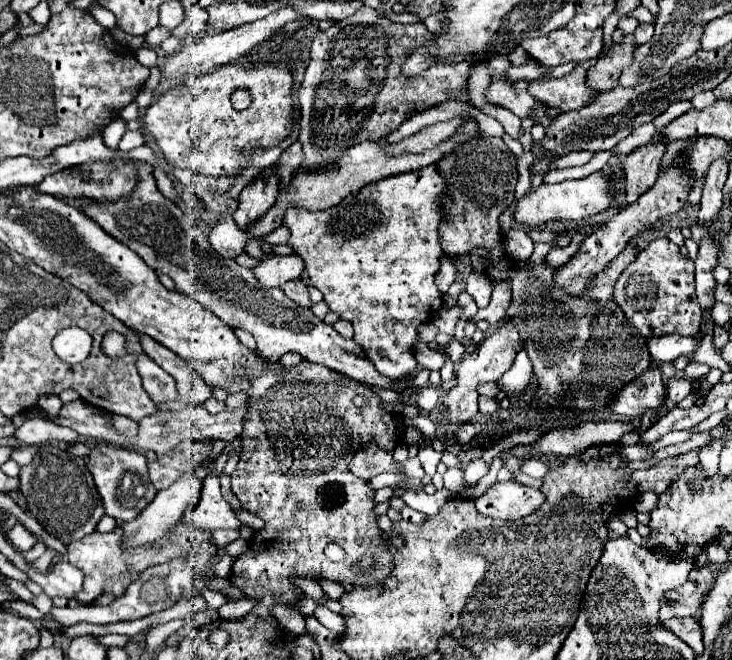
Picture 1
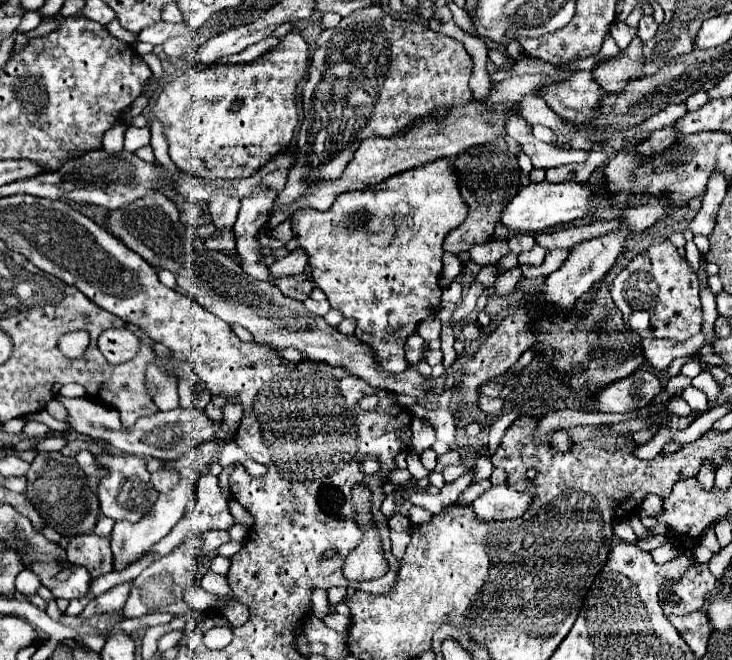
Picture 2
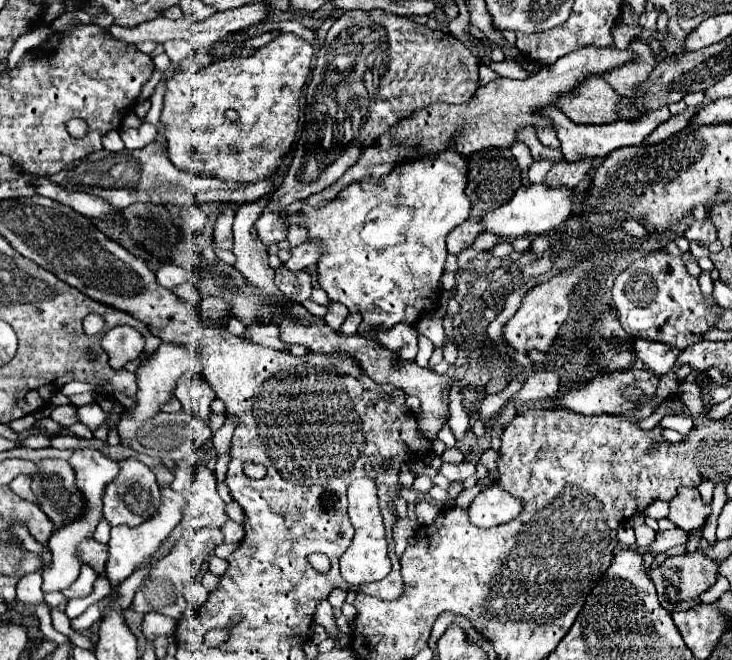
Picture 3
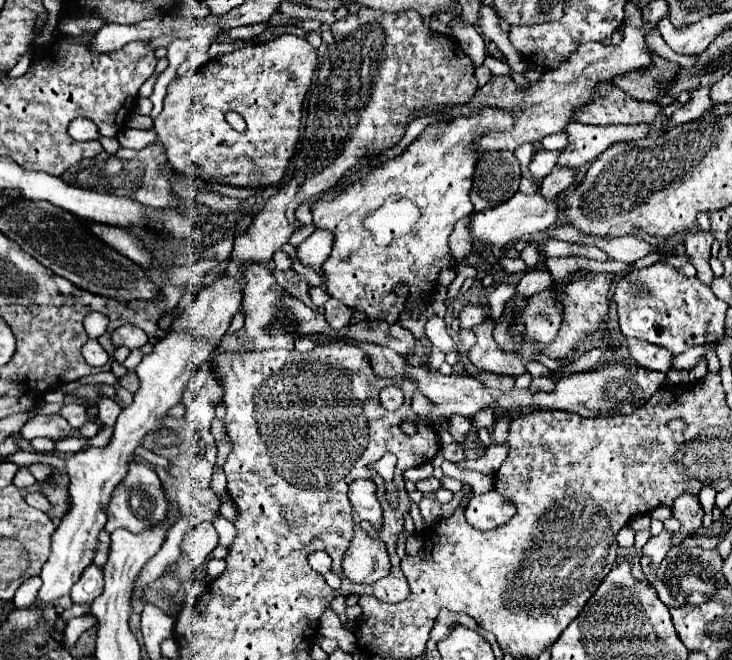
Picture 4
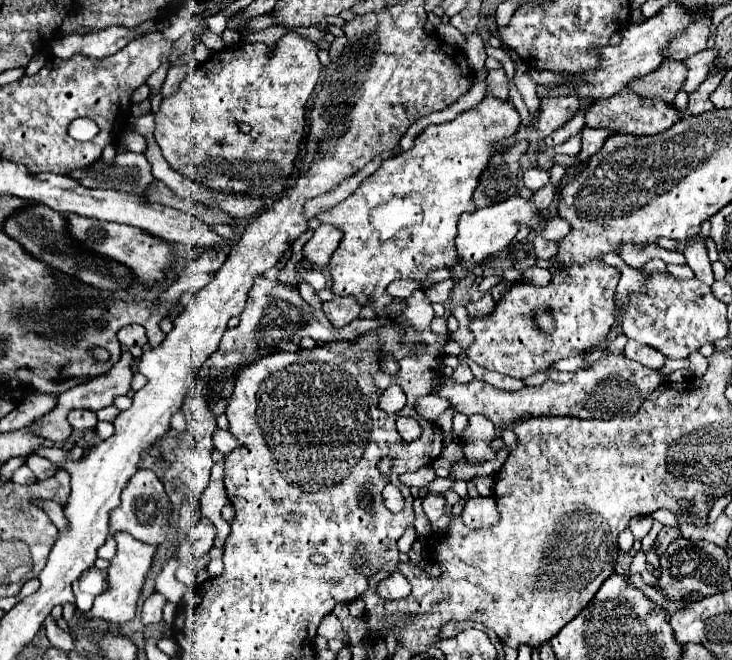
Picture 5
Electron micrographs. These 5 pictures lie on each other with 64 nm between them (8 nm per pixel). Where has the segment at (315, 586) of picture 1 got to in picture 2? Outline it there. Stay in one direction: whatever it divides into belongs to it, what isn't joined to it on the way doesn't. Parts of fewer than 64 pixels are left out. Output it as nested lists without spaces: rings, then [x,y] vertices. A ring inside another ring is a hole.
[[[312,588],[312,612],[318,618],[322,618],[324,614],[330,612],[330,604],[328,604],[328,598],[326,598],[326,590]]]

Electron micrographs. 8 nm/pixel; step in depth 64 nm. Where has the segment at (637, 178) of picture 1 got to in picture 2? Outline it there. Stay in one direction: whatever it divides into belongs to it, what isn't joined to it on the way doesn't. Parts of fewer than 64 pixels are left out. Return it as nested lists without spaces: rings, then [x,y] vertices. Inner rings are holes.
[[[666,126],[662,130],[656,130],[650,134],[650,138],[646,142],[640,142],[636,148],[634,148],[634,154],[636,156],[654,156],[654,154],[660,154],[664,152],[666,148],[670,148],[674,144],[676,136],[674,136],[674,126]]]

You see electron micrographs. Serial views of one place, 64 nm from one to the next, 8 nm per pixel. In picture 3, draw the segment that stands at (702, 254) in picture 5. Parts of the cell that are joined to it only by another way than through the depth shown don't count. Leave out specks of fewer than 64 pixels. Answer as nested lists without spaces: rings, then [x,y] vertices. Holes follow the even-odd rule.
[[[708,202],[706,204],[706,220],[704,222],[698,222],[698,220],[694,220],[690,226],[688,226],[688,230],[684,232],[684,236],[690,240],[690,242],[704,242],[704,244],[708,244],[708,242],[714,242],[716,240],[716,228],[714,228],[714,224],[712,224],[712,220],[710,220],[710,210],[712,210],[712,202]],[[702,272],[700,278],[700,290],[704,292],[704,296],[708,296],[708,304],[716,304],[716,300],[712,300],[712,280],[710,280],[710,272]]]

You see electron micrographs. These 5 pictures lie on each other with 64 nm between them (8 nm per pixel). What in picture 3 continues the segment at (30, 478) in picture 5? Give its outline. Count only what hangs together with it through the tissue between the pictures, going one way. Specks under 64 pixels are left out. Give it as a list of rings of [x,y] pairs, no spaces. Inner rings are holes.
[[[22,474],[22,476],[16,476],[8,486],[21,498],[26,498],[26,500],[38,504],[36,496],[34,496],[30,488],[30,476],[24,476],[24,474]]]

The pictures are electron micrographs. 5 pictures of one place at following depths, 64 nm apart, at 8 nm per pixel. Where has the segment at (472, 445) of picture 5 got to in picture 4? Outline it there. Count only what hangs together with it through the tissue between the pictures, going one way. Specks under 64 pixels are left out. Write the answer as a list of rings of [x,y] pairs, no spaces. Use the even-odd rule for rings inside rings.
[[[484,408],[484,410],[476,412],[476,414],[472,416],[474,428],[476,428],[476,430],[478,430],[478,428],[492,428],[492,424],[494,424],[494,414],[496,414],[496,412],[492,412],[492,408]]]

